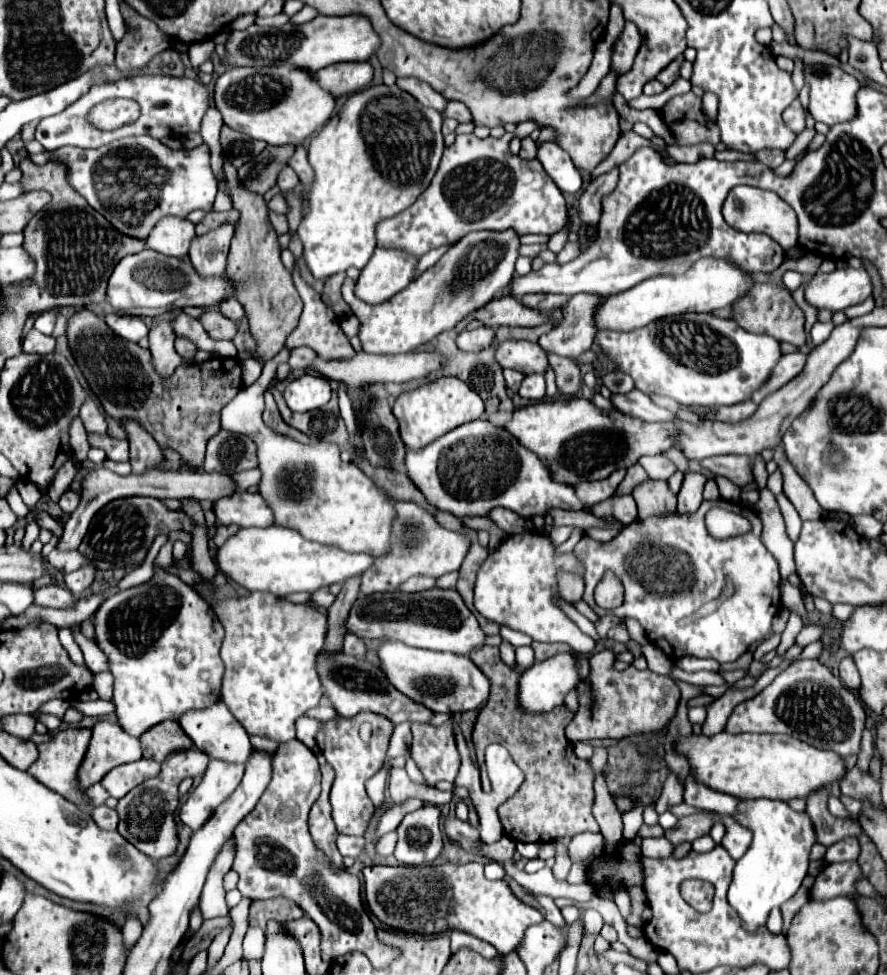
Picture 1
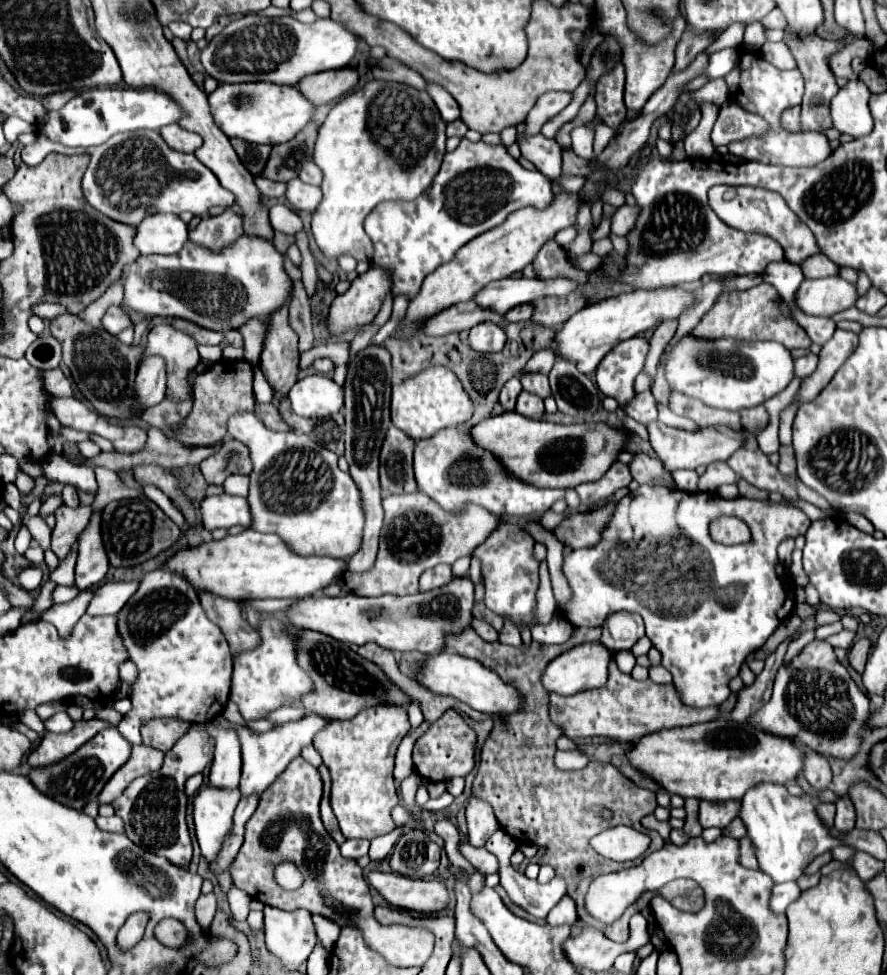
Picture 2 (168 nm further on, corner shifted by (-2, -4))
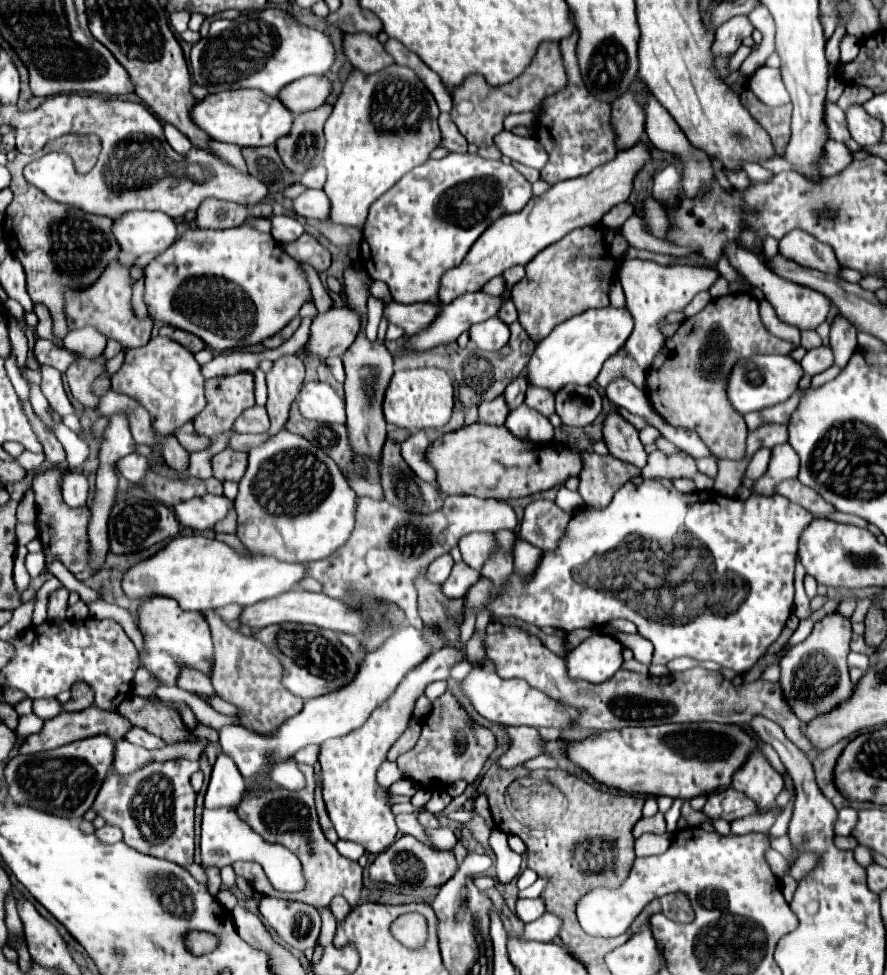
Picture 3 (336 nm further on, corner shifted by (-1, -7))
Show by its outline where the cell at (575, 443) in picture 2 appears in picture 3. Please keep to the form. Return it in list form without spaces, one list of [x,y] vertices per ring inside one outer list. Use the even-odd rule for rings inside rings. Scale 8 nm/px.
[[[469,424],[455,432],[447,432],[429,444],[425,460],[435,468],[437,488],[443,494],[471,494],[477,498],[525,498],[545,492],[569,476],[579,476],[581,454],[561,446],[533,446],[513,436],[505,426]]]

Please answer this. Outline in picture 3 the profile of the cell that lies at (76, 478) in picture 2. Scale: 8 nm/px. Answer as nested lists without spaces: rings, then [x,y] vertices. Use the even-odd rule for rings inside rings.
[[[23,452],[15,458],[17,464],[21,464],[25,470],[33,470],[33,472],[37,472],[41,468],[43,460],[45,460],[43,454],[33,454],[33,452]]]

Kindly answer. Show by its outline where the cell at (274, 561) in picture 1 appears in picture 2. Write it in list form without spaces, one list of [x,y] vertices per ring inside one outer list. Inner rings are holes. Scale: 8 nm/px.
[[[244,529],[238,535],[226,535],[220,541],[210,541],[194,549],[180,551],[166,565],[168,569],[176,569],[176,573],[184,573],[194,589],[208,589],[210,593],[244,601],[310,597],[334,583],[346,567],[346,561],[318,555],[302,557],[294,553],[278,535]]]

